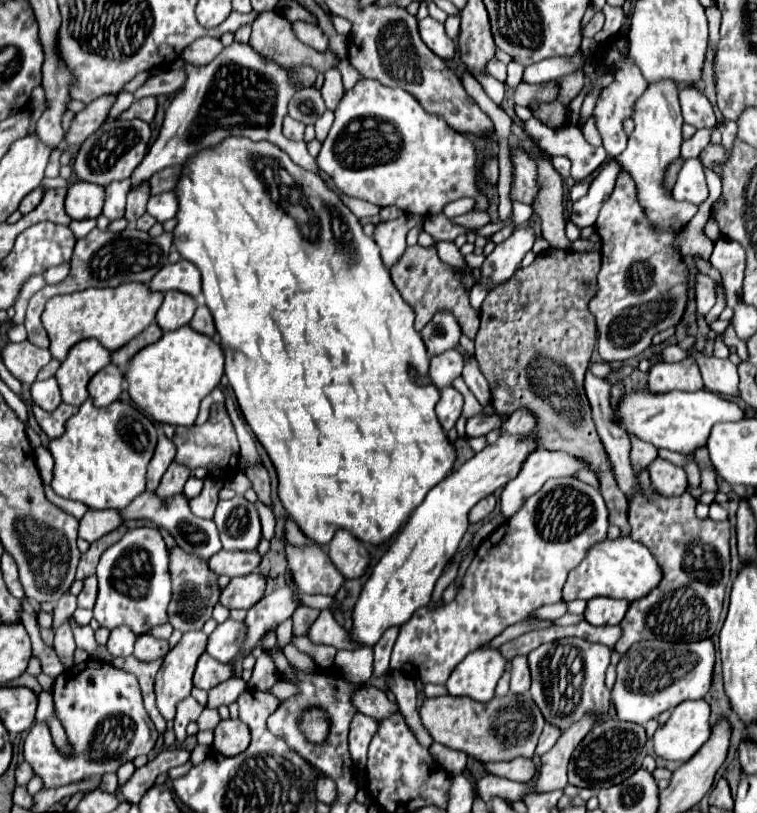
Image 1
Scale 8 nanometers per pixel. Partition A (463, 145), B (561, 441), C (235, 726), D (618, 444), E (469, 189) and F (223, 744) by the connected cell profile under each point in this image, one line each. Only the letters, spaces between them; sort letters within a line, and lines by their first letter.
A E
B
C F
D

